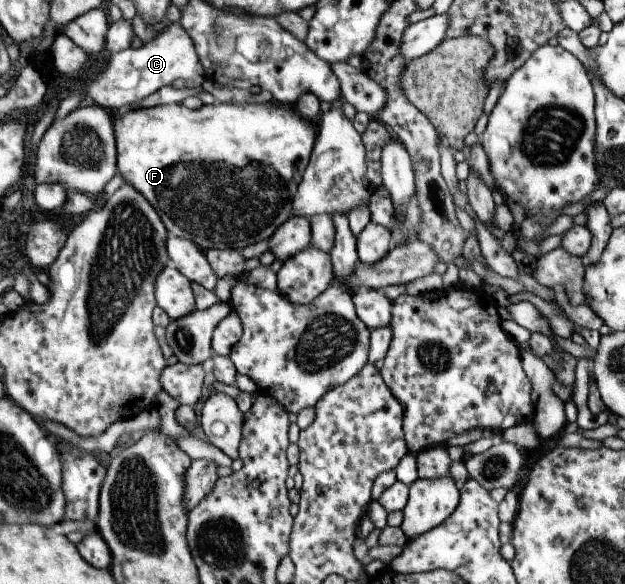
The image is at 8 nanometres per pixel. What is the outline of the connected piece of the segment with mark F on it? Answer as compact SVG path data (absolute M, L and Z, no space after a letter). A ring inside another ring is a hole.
M215 101L202 105L199 109L190 110L183 104L172 103L129 110L111 116L111 121L116 147L116 171L124 182L131 184L153 207L169 235L193 242L204 253L211 248L240 252L248 245L263 240L267 241L275 228L293 215L290 213L291 200L297 184L302 178L303 169L308 164L314 144L313 128L310 121L302 118L293 107L277 105L273 101L264 104L234 104Z

